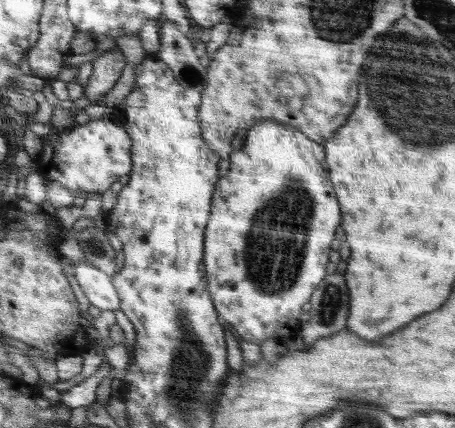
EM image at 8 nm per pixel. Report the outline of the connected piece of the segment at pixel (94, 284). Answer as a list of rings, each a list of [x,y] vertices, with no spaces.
[[[76,262],[73,265],[74,277],[78,281],[90,305],[101,311],[120,310],[120,296],[112,283],[112,276],[106,275],[89,262]]]

